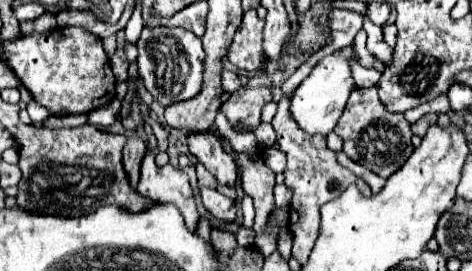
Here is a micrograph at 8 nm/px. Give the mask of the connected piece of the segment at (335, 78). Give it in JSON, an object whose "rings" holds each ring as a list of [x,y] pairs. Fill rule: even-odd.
{"rings":[[[330,54],[330,56],[322,58],[312,68],[308,78],[292,92],[290,111],[298,114],[296,120],[308,134],[328,134],[334,130],[338,118],[342,116],[342,110],[344,110],[348,96],[354,88],[356,88],[356,84],[352,78],[348,58],[340,56],[340,54]]]}

